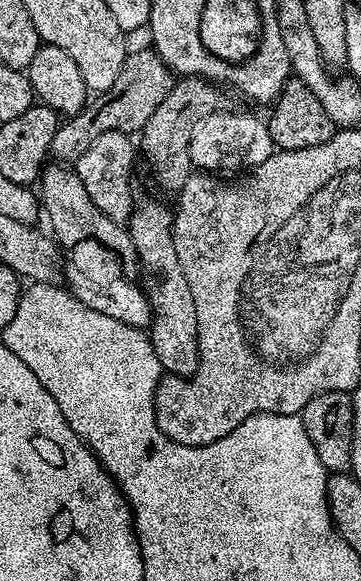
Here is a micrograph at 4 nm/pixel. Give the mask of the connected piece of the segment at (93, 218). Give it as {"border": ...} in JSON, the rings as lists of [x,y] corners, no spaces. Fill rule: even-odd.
{"border":[[[66,164],[57,165],[47,165],[40,175],[40,187],[42,186],[40,206],[44,211],[44,218],[46,216],[50,221],[49,229],[52,231],[54,241],[59,247],[73,248],[76,244],[80,244],[80,240],[95,238],[118,258],[127,275],[137,275],[140,267],[129,229],[125,225],[108,220],[108,216],[104,216],[104,212],[100,212],[96,204],[92,204],[92,196],[88,196],[88,188],[84,188],[84,180],[80,180],[77,169]]]}

